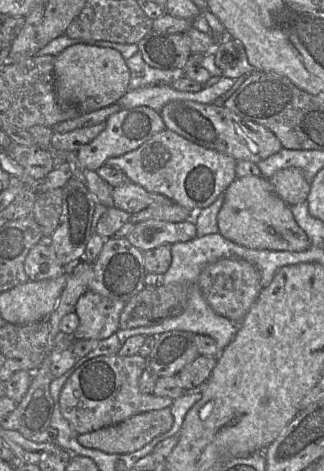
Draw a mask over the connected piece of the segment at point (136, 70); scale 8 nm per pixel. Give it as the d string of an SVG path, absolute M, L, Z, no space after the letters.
M139 52L125 60L130 71L128 90L158 84L171 85L174 81L184 76L182 69L158 69L149 66Z

